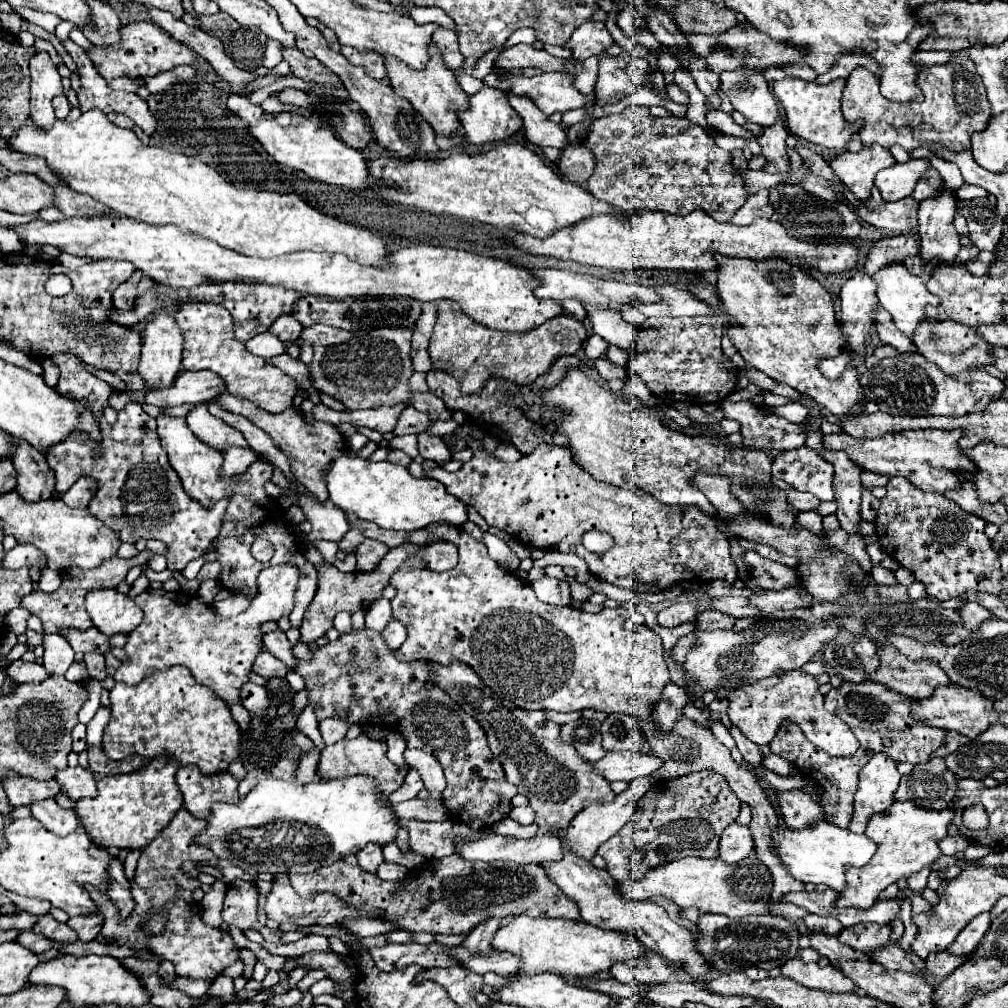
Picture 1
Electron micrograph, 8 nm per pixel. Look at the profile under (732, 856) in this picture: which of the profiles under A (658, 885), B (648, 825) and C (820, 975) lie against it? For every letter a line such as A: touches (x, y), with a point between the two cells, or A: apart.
A: touches (735, 862)
B: touches (720, 838)
C: apart

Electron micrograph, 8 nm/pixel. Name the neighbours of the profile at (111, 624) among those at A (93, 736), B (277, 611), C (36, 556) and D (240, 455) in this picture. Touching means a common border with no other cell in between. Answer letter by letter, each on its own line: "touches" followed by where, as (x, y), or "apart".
A: apart
B: touches (142, 617)
C: apart
D: apart

